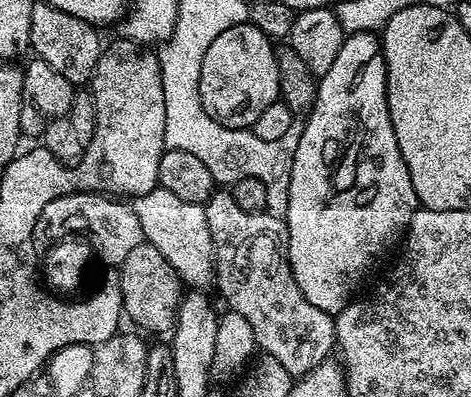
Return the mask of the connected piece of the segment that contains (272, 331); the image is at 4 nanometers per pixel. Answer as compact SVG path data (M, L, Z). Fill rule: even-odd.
M229 189L214 190L212 197L203 206L207 213L207 229L211 229L216 290L221 290L227 305L225 307L251 325L256 346L264 354L275 357L293 377L307 374L324 359L330 358L337 338L333 328L335 319L323 309L315 309L315 305L311 305L311 301L303 297L299 285L295 285L295 273L289 260L289 227L284 218L265 211L247 213L247 209L239 209L239 205L235 205L233 192Z

